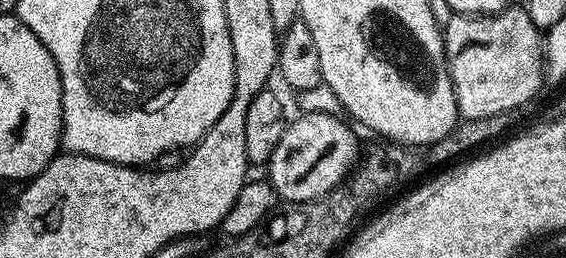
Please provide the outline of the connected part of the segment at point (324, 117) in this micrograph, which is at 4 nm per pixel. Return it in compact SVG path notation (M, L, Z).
M302 113L287 124L284 135L280 135L280 143L276 143L276 151L272 151L268 162L268 180L274 189L275 198L282 197L286 203L301 203L317 201L324 194L333 191L337 185L343 184L349 178L360 157L358 141L354 133L342 122L341 116L332 113Z

